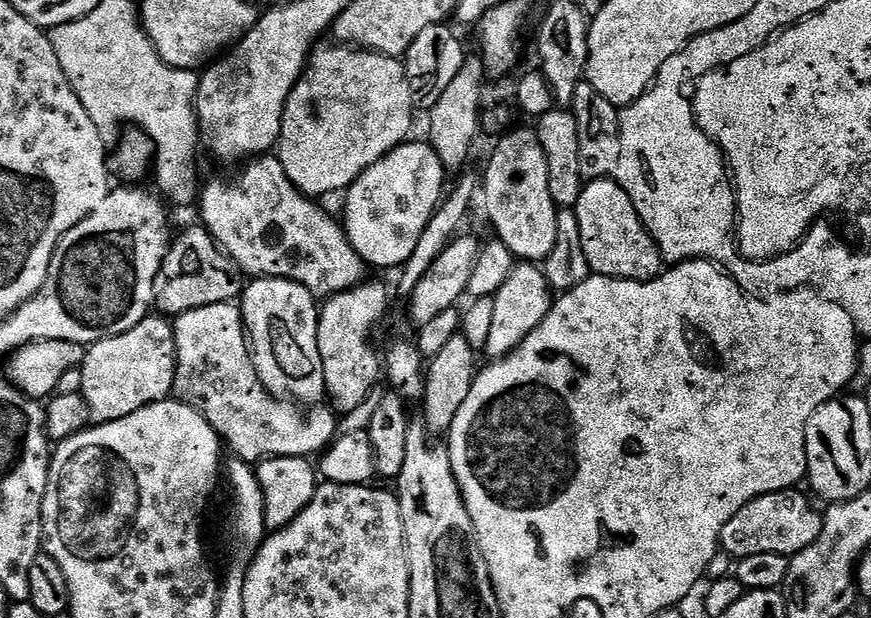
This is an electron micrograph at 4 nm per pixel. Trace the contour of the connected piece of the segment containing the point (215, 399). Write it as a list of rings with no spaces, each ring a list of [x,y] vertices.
[[[235,303],[211,304],[202,306],[198,310],[183,312],[175,317],[174,327],[176,330],[176,373],[172,391],[175,399],[198,410],[198,414],[202,414],[202,418],[206,418],[206,422],[210,422],[212,429],[220,435],[223,447],[227,451],[229,448],[235,459],[255,466],[261,460],[268,460],[272,456],[312,458],[323,453],[336,439],[338,416],[331,407],[316,406],[309,411],[312,412],[309,416],[303,416],[299,412],[301,409],[295,403],[285,402],[268,393],[266,386],[262,384],[262,378],[258,378],[258,370],[254,370],[250,345],[244,330],[244,320]]]

